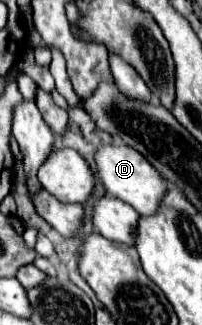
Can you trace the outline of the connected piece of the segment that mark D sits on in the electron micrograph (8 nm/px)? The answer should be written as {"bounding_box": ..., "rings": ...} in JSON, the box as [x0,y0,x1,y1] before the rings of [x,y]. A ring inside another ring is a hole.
{"bounding_box":[95,145,167,215],"rings":[[[103,145],[95,153],[97,161],[97,175],[101,183],[105,185],[107,193],[119,197],[121,201],[133,205],[141,215],[153,215],[157,213],[165,193],[167,193],[167,183],[165,177],[137,151],[127,145]]]}

